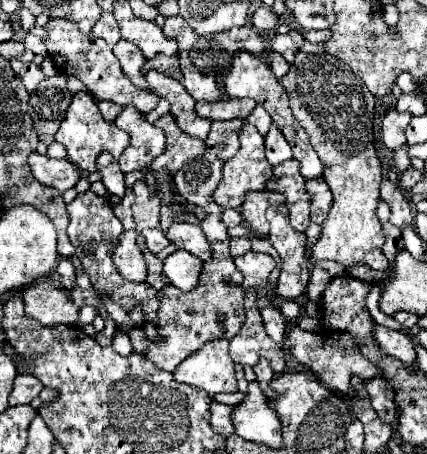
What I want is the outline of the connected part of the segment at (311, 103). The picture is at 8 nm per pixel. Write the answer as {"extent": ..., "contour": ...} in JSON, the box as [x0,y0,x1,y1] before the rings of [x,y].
{"extent":[280,52,388,270],"contour":[[[298,52],[288,74],[280,78],[280,84],[290,96],[294,118],[306,130],[318,158],[326,164],[324,180],[334,194],[334,204],[322,224],[320,240],[312,246],[312,256],[336,260],[342,266],[364,262],[374,270],[386,270],[388,262],[380,250],[384,232],[376,216],[384,176],[372,132],[376,96],[344,62],[336,62],[330,54]]]}

